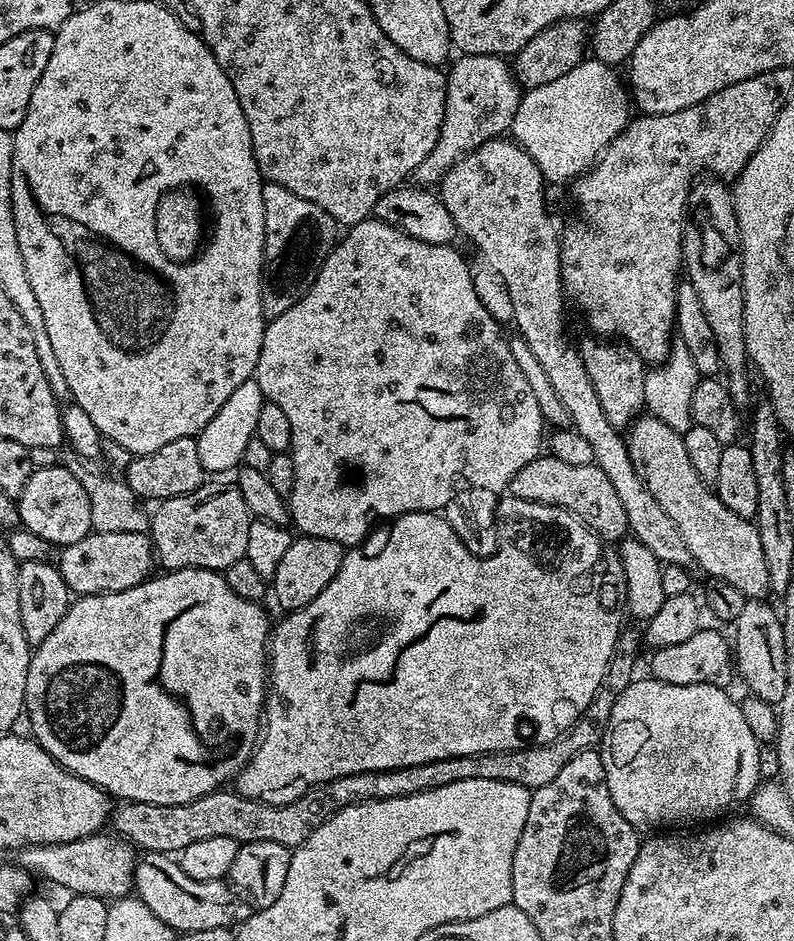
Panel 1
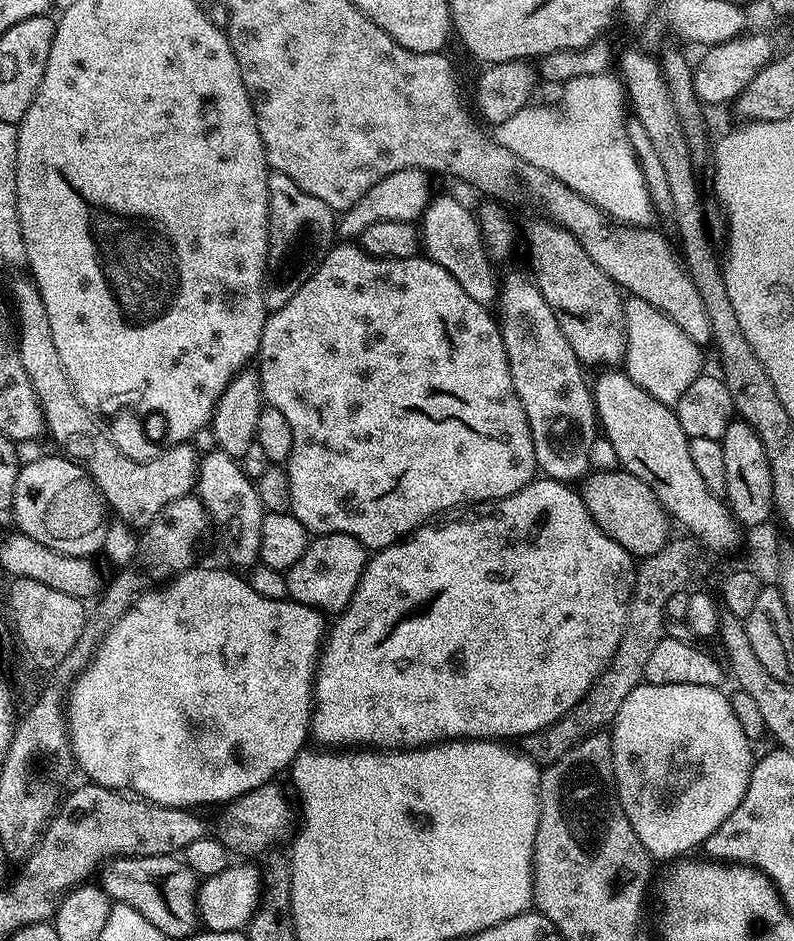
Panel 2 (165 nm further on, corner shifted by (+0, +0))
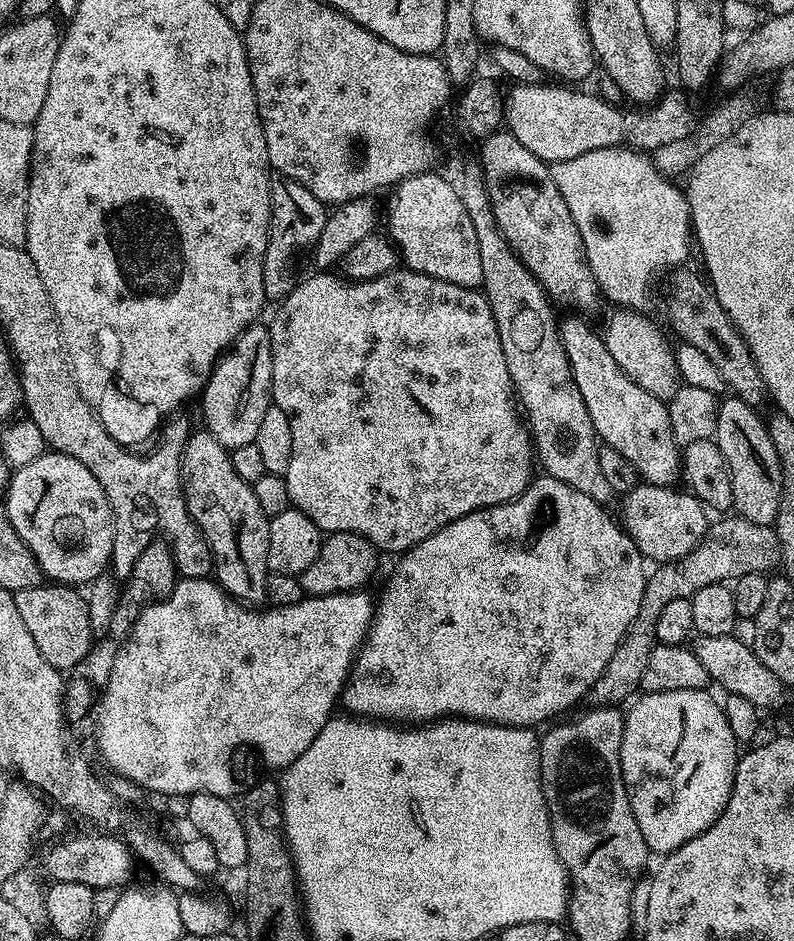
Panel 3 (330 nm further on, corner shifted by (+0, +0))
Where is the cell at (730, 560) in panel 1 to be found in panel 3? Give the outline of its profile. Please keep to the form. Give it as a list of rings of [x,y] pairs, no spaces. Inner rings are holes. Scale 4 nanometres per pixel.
[[[568,316],[559,321],[558,327],[572,377],[578,382],[578,394],[582,394],[586,410],[590,410],[590,422],[594,422],[597,437],[607,447],[618,450],[618,454],[626,454],[634,462],[641,481],[675,485],[682,476],[682,448],[670,430],[667,403],[638,386],[619,368],[606,348],[603,335],[586,321]]]

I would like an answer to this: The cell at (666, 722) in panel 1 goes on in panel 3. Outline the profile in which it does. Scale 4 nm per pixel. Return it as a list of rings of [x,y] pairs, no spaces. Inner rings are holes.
[[[711,691],[645,692],[624,717],[620,769],[649,853],[678,850],[709,828],[732,792],[738,741]]]

